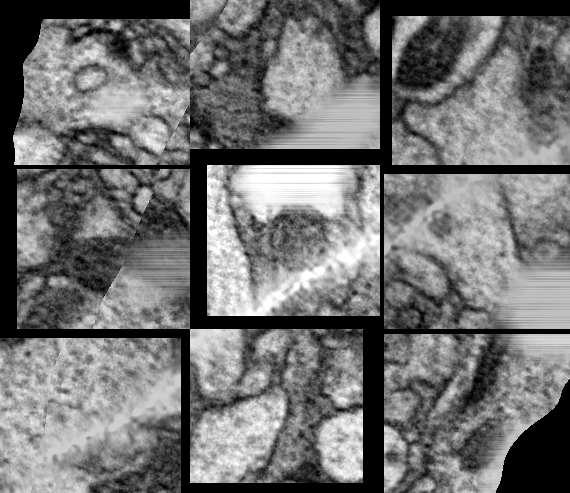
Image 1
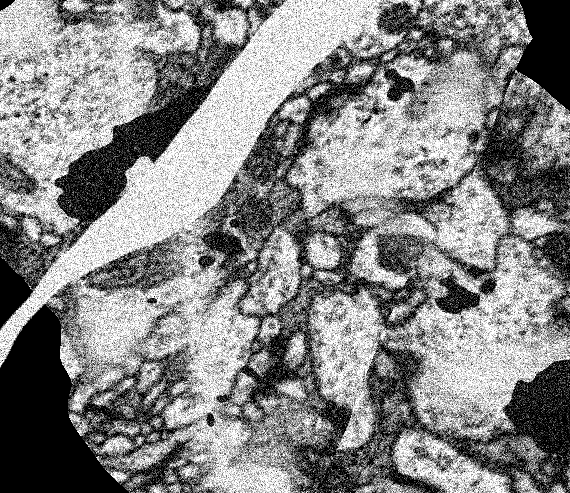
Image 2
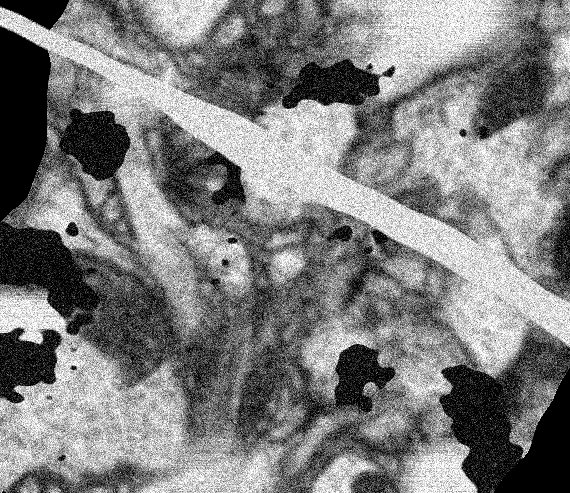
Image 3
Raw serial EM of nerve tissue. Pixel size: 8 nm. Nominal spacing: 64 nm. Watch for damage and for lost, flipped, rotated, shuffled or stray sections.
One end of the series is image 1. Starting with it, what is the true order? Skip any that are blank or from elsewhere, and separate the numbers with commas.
1, 3, 2

